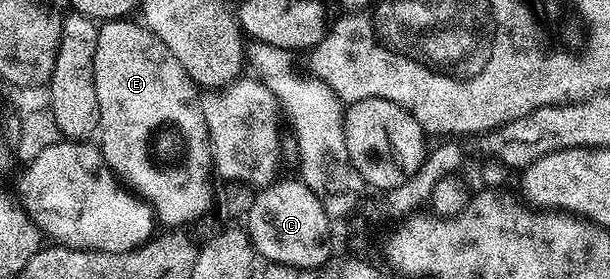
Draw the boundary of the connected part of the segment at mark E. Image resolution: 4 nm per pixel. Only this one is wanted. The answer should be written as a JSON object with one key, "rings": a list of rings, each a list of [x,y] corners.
{"rings":[[[126,17],[111,19],[98,29],[94,58],[98,102],[96,143],[111,172],[150,205],[157,222],[167,223],[170,229],[182,229],[185,223],[194,223],[201,215],[211,213],[215,206],[214,158],[210,155],[208,129],[199,106],[200,91],[188,73],[184,73],[180,61],[168,53],[164,41],[157,39],[141,22],[130,21]]]}

